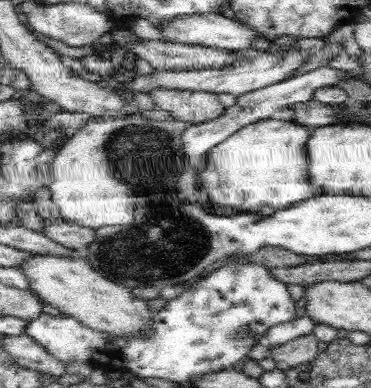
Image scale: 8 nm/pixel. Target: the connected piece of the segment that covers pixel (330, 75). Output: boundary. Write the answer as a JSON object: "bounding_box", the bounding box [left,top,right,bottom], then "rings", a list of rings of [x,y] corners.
{"bounding_box":[180,66,347,173],"rings":[[[327,66],[309,72],[308,74],[301,74],[301,76],[297,76],[292,80],[283,80],[282,82],[265,86],[263,89],[239,95],[236,104],[225,109],[224,114],[221,114],[219,118],[196,124],[183,130],[180,136],[181,152],[183,152],[186,167],[193,168],[195,172],[201,173],[201,166],[203,165],[199,163],[201,158],[203,158],[211,148],[217,146],[217,144],[223,142],[226,138],[229,138],[229,135],[232,135],[235,131],[249,124],[264,119],[271,119],[271,116],[273,116],[275,112],[289,109],[297,104],[309,102],[313,92],[315,92],[315,88],[334,86],[334,84],[337,84],[337,80],[341,80],[341,78],[345,78],[345,76],[347,76],[347,72],[333,70],[333,68]]]}

